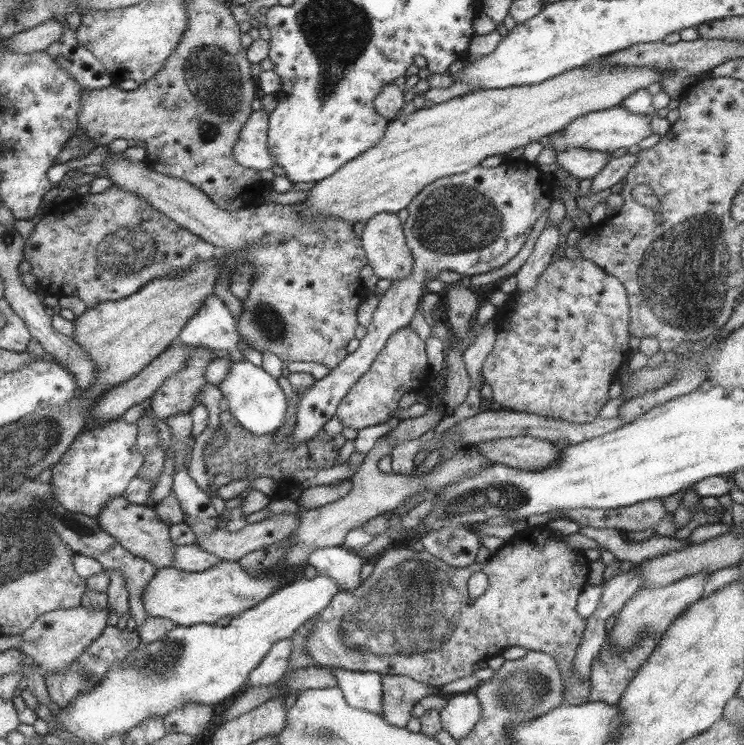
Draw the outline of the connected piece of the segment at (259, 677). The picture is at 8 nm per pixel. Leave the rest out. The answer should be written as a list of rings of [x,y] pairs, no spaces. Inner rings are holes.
[[[291,639],[276,642],[276,645],[273,645],[270,652],[268,652],[268,655],[263,658],[259,666],[250,674],[246,688],[275,685],[287,674],[293,648]]]

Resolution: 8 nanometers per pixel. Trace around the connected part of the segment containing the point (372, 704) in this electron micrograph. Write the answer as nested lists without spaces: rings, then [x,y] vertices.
[[[331,667],[336,686],[343,690],[346,701],[357,709],[381,713],[382,683],[379,672],[360,672]]]

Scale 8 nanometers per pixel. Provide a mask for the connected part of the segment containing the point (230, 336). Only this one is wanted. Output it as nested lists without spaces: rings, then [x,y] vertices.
[[[212,294],[188,321],[177,341],[196,347],[226,350],[231,362],[245,361],[243,353],[238,349],[241,339],[236,321],[236,316],[232,314],[227,303]]]

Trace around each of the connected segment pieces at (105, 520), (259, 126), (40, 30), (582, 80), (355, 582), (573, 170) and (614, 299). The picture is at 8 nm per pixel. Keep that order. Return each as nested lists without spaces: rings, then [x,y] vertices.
[[[124,496],[116,497],[106,504],[96,519],[102,529],[116,538],[128,551],[152,563],[157,569],[175,564],[173,556],[176,545],[170,537],[171,525],[164,523],[153,508],[132,504]]]
[[[264,109],[254,111],[239,134],[234,146],[236,163],[258,171],[270,170],[276,161],[268,146],[267,134],[270,129],[270,113]]]
[[[58,20],[47,21],[24,33],[16,34],[7,44],[17,54],[45,51],[60,35],[64,35],[66,28],[70,28],[68,24],[62,25]]]
[[[649,66],[614,67],[595,71],[588,67],[570,69],[549,78],[538,85],[513,86],[505,89],[488,89],[472,91],[468,94],[452,98],[446,102],[435,103],[430,108],[416,109],[409,115],[402,115],[390,120],[384,136],[376,145],[360,154],[354,161],[322,181],[316,182],[310,195],[301,204],[301,215],[311,223],[320,215],[333,219],[344,219],[348,222],[364,222],[365,224],[380,213],[396,214],[407,206],[431,182],[454,174],[468,173],[479,166],[488,156],[508,154],[516,148],[528,148],[532,153],[548,136],[561,132],[585,114],[612,109],[623,104],[629,94],[648,88],[654,82],[661,82],[661,70]]]
[[[326,547],[317,548],[311,552],[309,556],[308,564],[312,565],[317,574],[327,574],[334,582],[336,586],[339,586],[339,590],[352,591],[361,585],[360,572],[362,572],[362,565],[364,561],[362,557],[350,553],[348,550],[340,547]]]
[[[570,147],[557,153],[558,165],[577,179],[594,178],[608,162],[608,152]]]
[[[562,257],[555,262],[551,262],[549,266],[539,278],[536,288],[527,290],[527,292],[515,292],[510,287],[511,297],[506,305],[499,308],[498,315],[495,317],[497,324],[497,339],[486,361],[482,367],[482,376],[484,383],[493,389],[494,402],[499,404],[502,410],[515,411],[520,413],[536,414],[546,418],[556,418],[558,421],[566,421],[575,424],[586,424],[593,422],[599,416],[600,410],[604,406],[608,406],[608,402],[612,402],[612,384],[620,374],[620,366],[630,362],[632,359],[632,334],[629,333],[630,309],[627,289],[615,275],[608,274],[602,270],[595,262],[584,258],[572,260]]]

